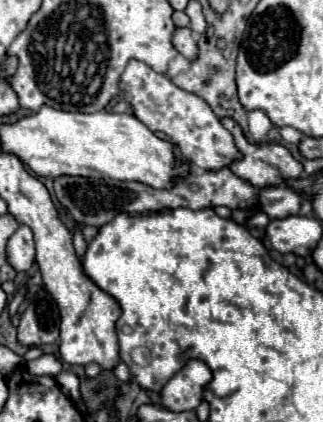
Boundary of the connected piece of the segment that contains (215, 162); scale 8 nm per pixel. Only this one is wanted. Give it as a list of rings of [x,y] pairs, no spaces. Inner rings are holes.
[[[132,60],[120,80],[122,96],[130,98],[134,106],[134,114],[140,122],[144,122],[152,132],[164,132],[178,146],[180,154],[190,160],[200,170],[222,170],[242,158],[236,150],[232,134],[222,126],[220,118],[214,116],[212,108],[198,96],[178,88],[166,76],[158,76],[148,64]]]

